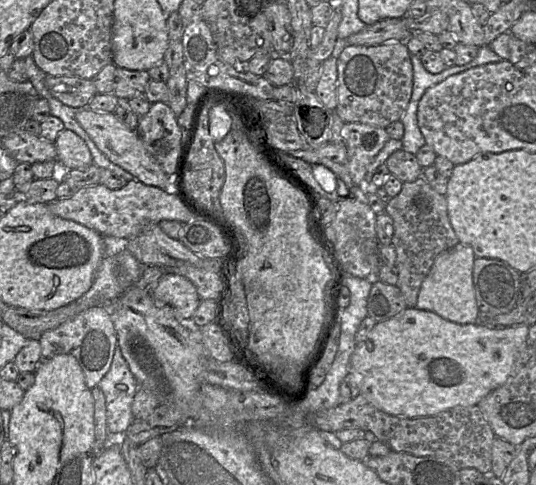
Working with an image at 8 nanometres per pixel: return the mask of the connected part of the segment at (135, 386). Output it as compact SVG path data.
M118 346L110 370L97 387L101 389L106 399L108 432L125 435L135 420L131 405L139 389L139 384Z

